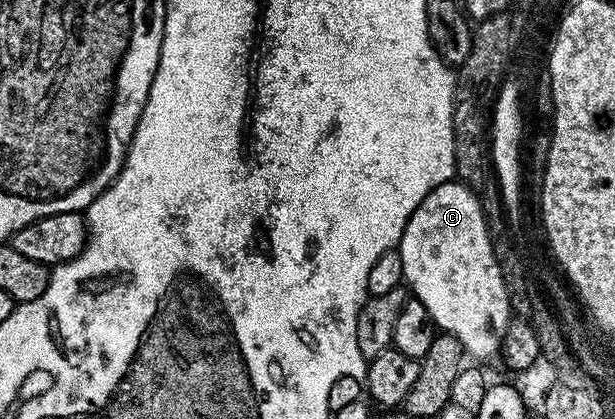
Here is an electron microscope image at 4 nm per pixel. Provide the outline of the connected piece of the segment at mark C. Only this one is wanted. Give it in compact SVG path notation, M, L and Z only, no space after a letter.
M448 182L446 184L434 185L429 195L415 207L413 214L408 216L405 230L401 233L397 241L397 251L401 258L401 266L403 267L403 279L406 287L409 289L410 295L414 299L420 300L425 306L425 310L429 310L436 329L440 333L455 336L468 357L476 356L479 360L487 360L490 356L498 357L500 355L503 347L503 334L507 331L507 325L513 319L513 309L511 307L511 295L507 293L507 287L505 286L503 275L499 269L499 263L495 257L495 248L491 245L491 235L487 229L487 220L483 217L483 206L480 197L476 193L474 196L467 188L470 187L463 182Z

